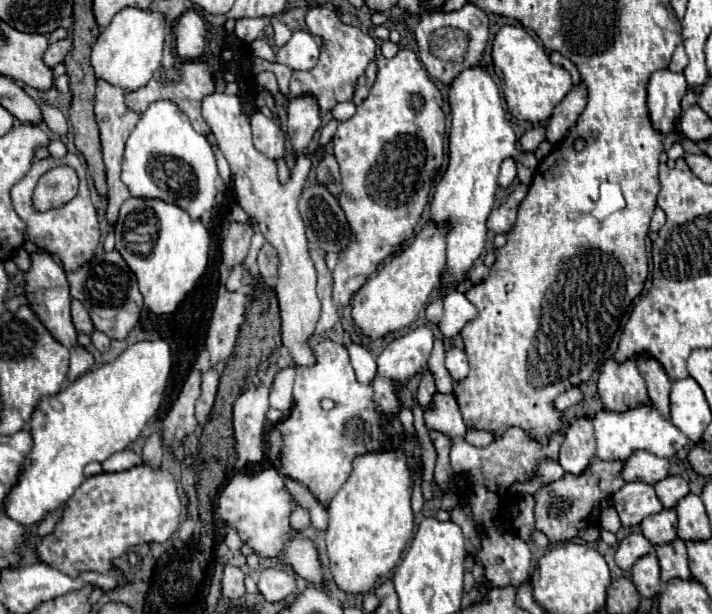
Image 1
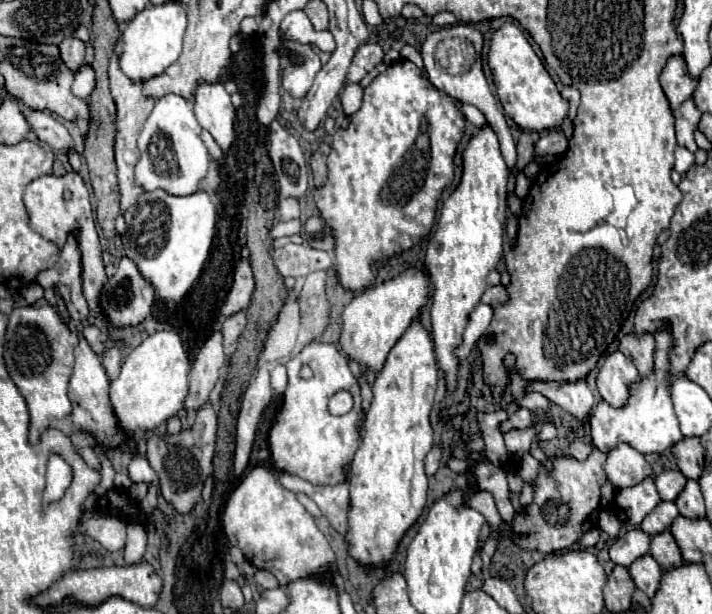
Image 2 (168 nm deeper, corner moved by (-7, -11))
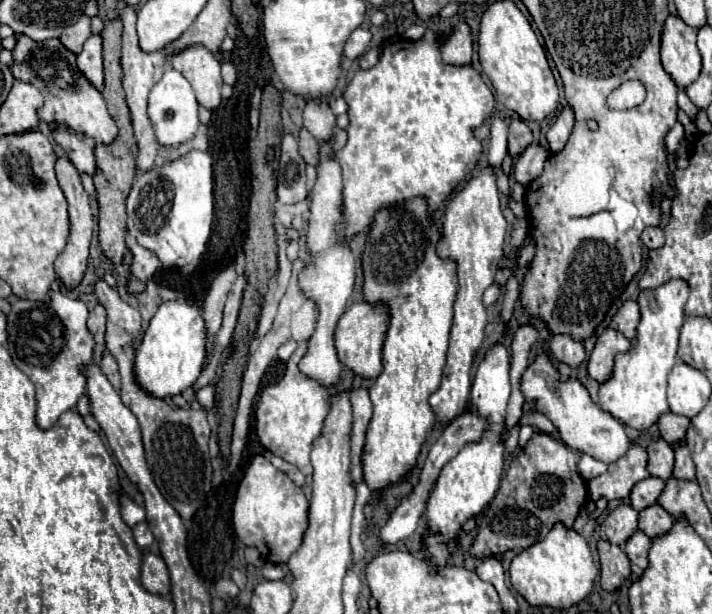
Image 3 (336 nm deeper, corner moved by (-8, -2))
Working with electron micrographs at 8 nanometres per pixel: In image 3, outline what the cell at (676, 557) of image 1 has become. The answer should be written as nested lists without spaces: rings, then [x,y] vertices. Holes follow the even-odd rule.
[[[652,504],[638,512],[638,522],[640,522],[640,530],[650,538],[654,538],[656,534],[668,532],[674,524],[674,518],[660,504]]]

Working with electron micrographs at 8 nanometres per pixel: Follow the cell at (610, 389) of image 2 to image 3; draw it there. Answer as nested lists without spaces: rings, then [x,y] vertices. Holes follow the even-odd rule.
[[[606,328],[596,344],[594,344],[594,350],[588,358],[588,374],[598,380],[598,382],[604,382],[612,376],[612,362],[614,362],[614,356],[620,352],[620,350],[628,350],[630,342],[624,334],[620,334],[618,330],[614,328]]]

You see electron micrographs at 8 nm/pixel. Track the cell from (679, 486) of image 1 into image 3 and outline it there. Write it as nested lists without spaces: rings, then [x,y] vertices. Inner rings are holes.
[[[650,440],[646,446],[648,452],[648,472],[662,480],[672,476],[674,466],[674,450],[664,440]]]

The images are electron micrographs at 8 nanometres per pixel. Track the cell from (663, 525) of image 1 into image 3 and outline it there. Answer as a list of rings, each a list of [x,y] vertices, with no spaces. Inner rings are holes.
[[[654,476],[636,482],[630,490],[630,496],[628,496],[632,508],[642,510],[644,506],[650,506],[652,502],[658,502],[658,496],[662,494],[662,488],[664,488],[664,480],[654,478]]]

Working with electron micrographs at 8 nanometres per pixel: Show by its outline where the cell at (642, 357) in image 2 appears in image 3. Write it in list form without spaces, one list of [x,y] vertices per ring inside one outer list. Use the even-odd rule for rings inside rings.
[[[626,300],[618,312],[614,314],[610,326],[620,330],[628,340],[632,340],[636,336],[636,322],[640,322],[640,312],[634,300]]]

